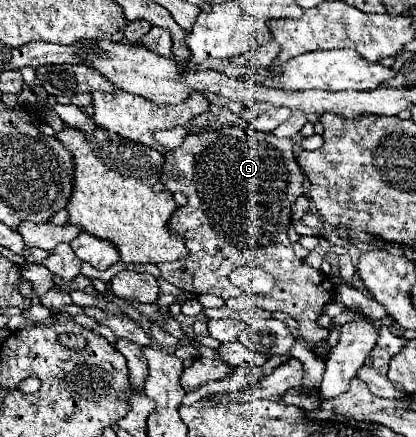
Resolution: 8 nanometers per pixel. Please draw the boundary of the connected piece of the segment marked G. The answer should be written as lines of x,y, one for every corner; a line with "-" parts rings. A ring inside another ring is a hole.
222,128
214,132
188,134
178,148
168,150
164,154
160,182
166,186
166,190
184,192
188,196
188,204
178,208
172,216
170,228
184,236
190,256
160,264
158,268
162,278
180,290
194,294
216,294
224,300
244,292
260,310
286,312
298,322
300,338
308,344
308,348
320,358
326,358
330,352
330,344
326,340
328,330
318,324
318,318
334,300
336,288
330,282
330,276
310,268
294,254
286,232
278,232
278,226
288,226
292,202
304,194
304,174
292,148
294,144
290,138
278,138
274,134
256,130
250,132
246,128

